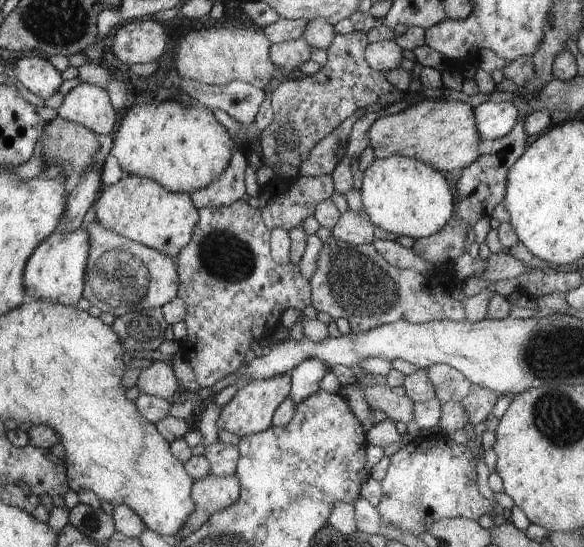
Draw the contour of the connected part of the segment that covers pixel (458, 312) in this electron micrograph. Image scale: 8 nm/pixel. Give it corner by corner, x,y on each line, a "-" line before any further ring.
456,216
440,233
428,238
417,238
412,250
422,256
434,273
424,276
412,268
390,266
373,243
353,245
338,242
331,236
325,241
325,248
318,257
318,266
312,283
310,305
317,312
326,312
333,319
344,318
350,323
350,334
368,332
376,326
405,320
414,324
434,322
434,320
466,321
464,306
450,294
456,286
454,264
462,254
468,251
470,226

